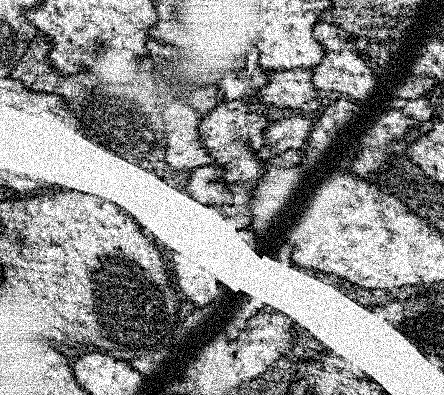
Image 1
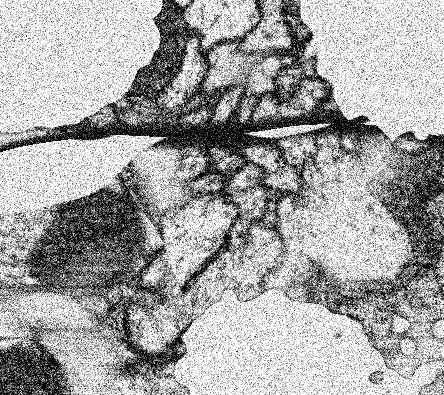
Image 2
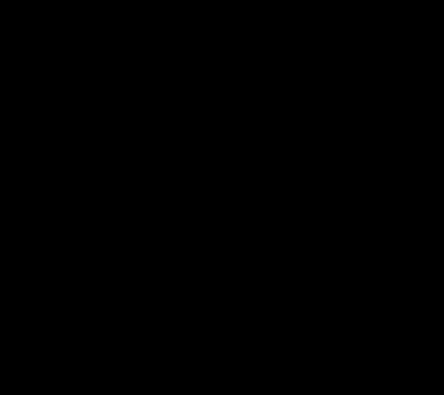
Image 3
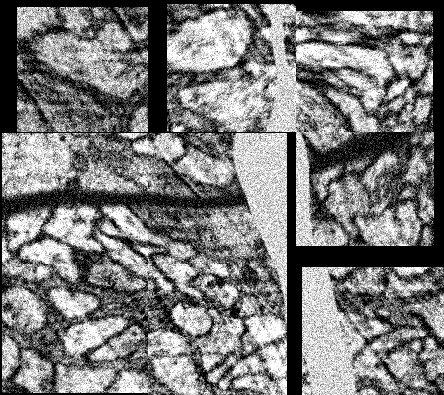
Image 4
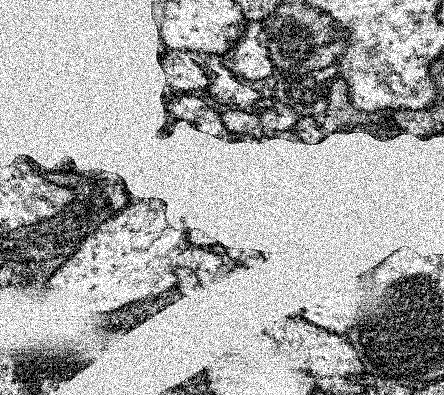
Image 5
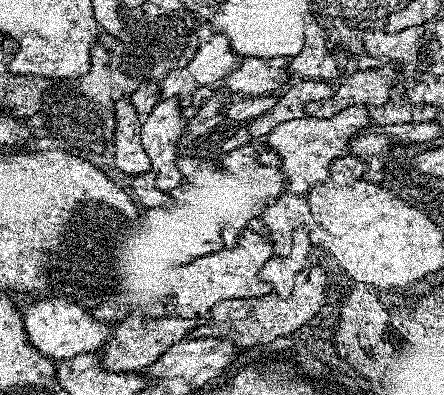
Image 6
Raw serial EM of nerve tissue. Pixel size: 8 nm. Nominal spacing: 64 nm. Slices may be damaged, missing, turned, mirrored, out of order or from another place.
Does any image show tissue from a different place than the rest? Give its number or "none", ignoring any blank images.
4

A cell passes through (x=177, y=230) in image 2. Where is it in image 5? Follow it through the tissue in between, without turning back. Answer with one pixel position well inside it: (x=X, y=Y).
(x=333, y=304)

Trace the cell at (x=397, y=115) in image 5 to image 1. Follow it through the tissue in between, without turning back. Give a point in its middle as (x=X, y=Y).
(x=40, y=77)

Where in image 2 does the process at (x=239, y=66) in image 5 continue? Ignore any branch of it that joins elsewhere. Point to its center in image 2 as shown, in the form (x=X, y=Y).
(x=192, y=70)

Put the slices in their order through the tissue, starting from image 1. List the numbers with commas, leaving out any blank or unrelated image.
1, 5, 6, 2

